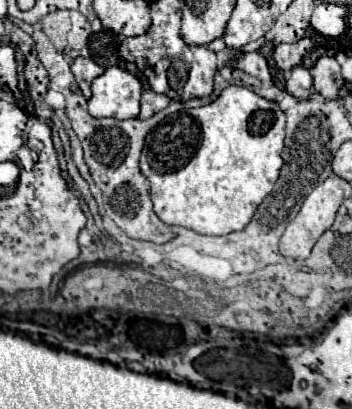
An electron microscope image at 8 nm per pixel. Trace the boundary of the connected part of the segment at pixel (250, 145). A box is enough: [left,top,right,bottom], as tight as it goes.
[141,85,283,235]

